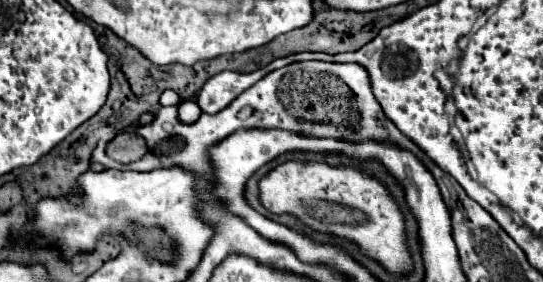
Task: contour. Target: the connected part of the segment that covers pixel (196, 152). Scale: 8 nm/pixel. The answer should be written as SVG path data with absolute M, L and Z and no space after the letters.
M321 61L291 63L283 69L265 75L243 95L239 95L237 101L227 105L227 109L215 115L201 113L201 117L191 125L179 121L177 107L159 107L151 123L137 127L137 133L145 137L149 147L149 153L145 153L139 161L123 165L109 159L107 155L93 155L91 159L93 163L105 165L107 169L131 169L131 171L151 171L157 167L169 167L171 163L179 163L181 167L191 167L191 171L199 171L199 195L203 195L205 199L207 171L211 171L207 149L213 143L219 143L221 139L229 137L237 129L251 129L251 127L293 129L305 135L335 137L343 141L371 141L371 139L391 141L403 149L413 151L425 163L425 167L429 167L435 181L439 183L447 209L451 211L451 219L493 219L479 203L475 203L465 193L465 189L449 173L439 169L437 163L425 155L425 151L421 151L419 147L415 147L415 143L411 143L411 139L395 131L395 125L387 119L387 115L383 115L383 109L379 107L379 101L371 91L367 69L363 69L357 63L321 63Z

